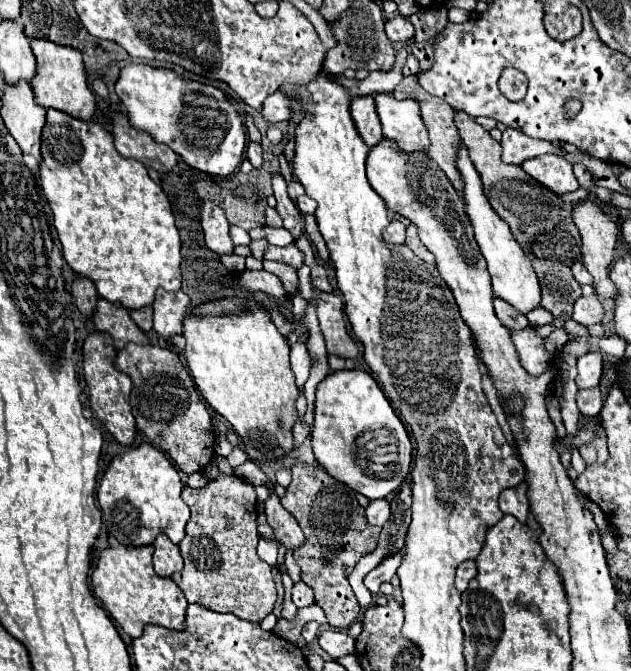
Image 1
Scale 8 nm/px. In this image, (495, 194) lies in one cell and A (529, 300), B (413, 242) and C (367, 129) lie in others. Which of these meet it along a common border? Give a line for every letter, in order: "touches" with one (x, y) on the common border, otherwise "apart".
A: touches (487, 199)
B: apart
C: apart

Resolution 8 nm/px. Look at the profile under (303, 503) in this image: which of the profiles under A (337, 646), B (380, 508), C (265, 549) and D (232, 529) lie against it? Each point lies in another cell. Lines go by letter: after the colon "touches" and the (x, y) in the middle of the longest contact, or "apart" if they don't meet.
A: touches (337, 628)
B: touches (368, 522)
C: apart
D: apart

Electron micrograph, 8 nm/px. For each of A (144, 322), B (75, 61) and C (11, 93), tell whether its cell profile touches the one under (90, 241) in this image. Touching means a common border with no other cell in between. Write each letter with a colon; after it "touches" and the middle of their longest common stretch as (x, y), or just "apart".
A: touches (141, 307)
B: touches (68, 114)
C: touches (40, 145)

